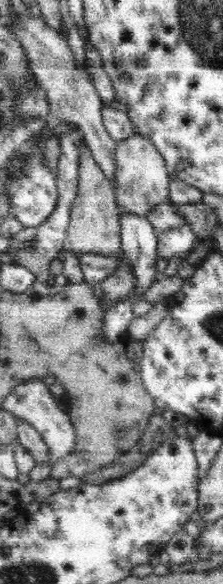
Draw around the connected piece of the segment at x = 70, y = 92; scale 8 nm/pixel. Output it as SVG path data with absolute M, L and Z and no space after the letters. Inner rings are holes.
M22 18L16 24L18 44L24 48L25 56L31 64L36 80L45 88L49 101L49 112L58 116L60 120L76 122L80 126L82 141L90 149L95 162L106 174L108 180L114 184L116 175L115 148L116 141L106 131L102 123L101 109L103 102L94 87L85 67L78 68L76 60L64 38L57 30L51 28L42 18Z

